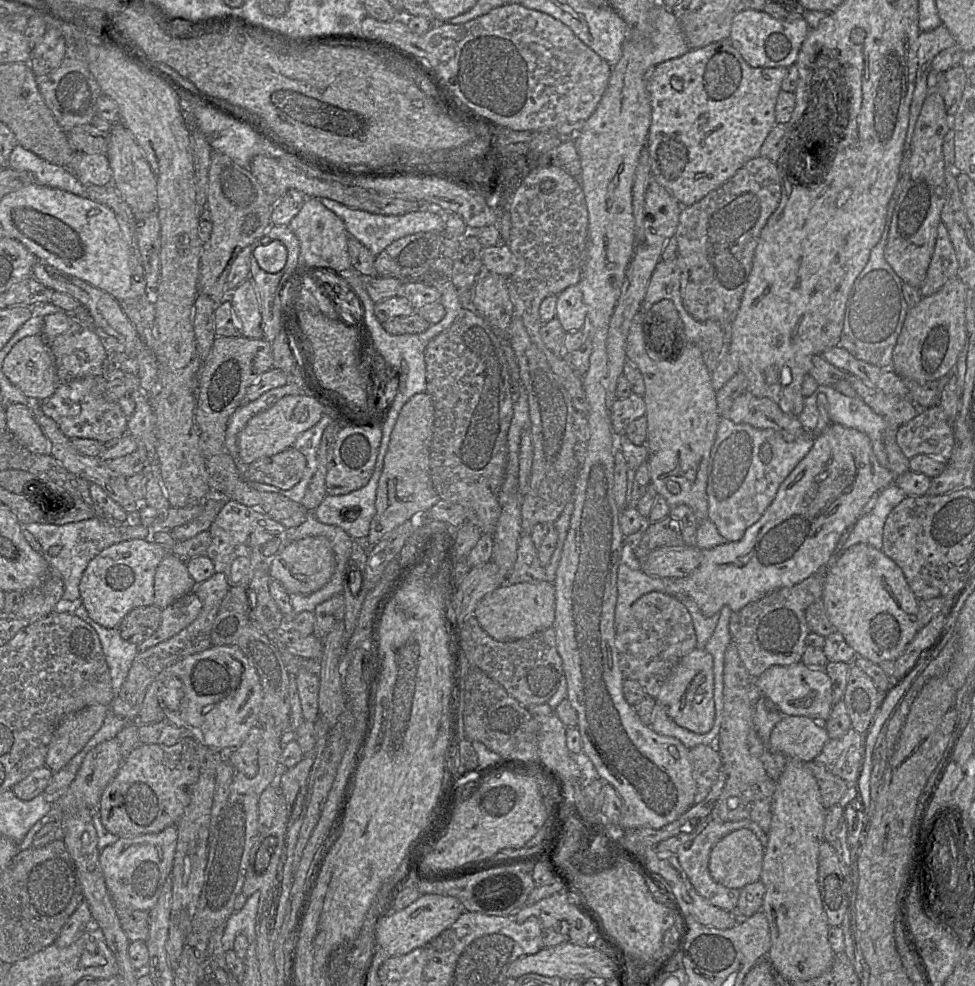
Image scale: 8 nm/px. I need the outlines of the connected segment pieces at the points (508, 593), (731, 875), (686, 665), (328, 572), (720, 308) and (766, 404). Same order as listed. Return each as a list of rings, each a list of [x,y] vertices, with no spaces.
[[[553,583],[504,584],[487,594],[477,605],[473,616],[480,626],[499,642],[517,641],[553,627],[555,588]]]
[[[748,829],[734,830],[712,848],[709,873],[718,884],[741,889],[760,881],[764,850],[753,832]]]
[[[695,648],[675,666],[656,697],[668,716],[680,727],[706,734],[715,720],[713,657],[705,649]]]
[[[308,536],[289,543],[272,561],[268,573],[289,594],[308,595],[321,589],[330,580],[334,569],[335,558],[329,540],[324,536]]]
[[[761,155],[747,161],[728,181],[700,201],[682,209],[675,232],[680,293],[687,312],[698,321],[712,320],[729,329],[741,305],[758,240],[768,218],[778,208],[781,183],[776,163]]]
[[[748,391],[735,399],[727,417],[735,424],[773,429],[787,442],[808,433],[798,417],[784,413],[772,399],[758,398]]]

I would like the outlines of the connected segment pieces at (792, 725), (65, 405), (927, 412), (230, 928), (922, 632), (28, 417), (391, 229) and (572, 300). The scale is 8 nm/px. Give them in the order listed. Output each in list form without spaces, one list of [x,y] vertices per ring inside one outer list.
[[[784,716],[772,729],[767,748],[807,763],[813,762],[829,739],[825,725],[805,716]]]
[[[103,374],[83,377],[59,384],[48,399],[40,401],[39,408],[45,416],[53,419],[61,432],[69,439],[85,438],[106,443],[127,433],[128,417],[117,402],[107,401],[103,396]]]
[[[940,405],[919,409],[919,413],[912,420],[898,428],[896,441],[908,459],[926,454],[948,462],[954,445],[953,422],[948,420]]]
[[[254,892],[247,898],[244,906],[228,918],[221,938],[224,951],[233,949],[234,940],[238,934],[245,935],[249,944],[256,942],[255,925],[259,899],[260,892]]]
[[[938,613],[927,625],[918,630],[902,654],[895,659],[893,676],[889,677],[890,683],[901,676],[921,652],[931,647],[945,626],[947,616],[948,614]]]
[[[5,404],[7,426],[17,441],[35,454],[50,455],[51,445],[36,422],[29,407]]]
[[[318,198],[330,211],[344,222],[350,237],[363,244],[374,256],[379,255],[394,241],[418,232],[442,233],[445,229],[445,216],[435,208],[420,208],[417,211],[402,215],[380,215],[364,210],[352,209],[335,200]]]
[[[572,285],[557,295],[555,318],[565,333],[578,331],[587,323],[587,308],[582,299],[580,285]]]

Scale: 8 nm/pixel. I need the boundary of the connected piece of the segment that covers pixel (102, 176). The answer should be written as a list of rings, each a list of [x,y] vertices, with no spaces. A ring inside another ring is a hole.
[[[75,152],[72,172],[83,185],[103,186],[112,180],[112,171],[105,154]]]

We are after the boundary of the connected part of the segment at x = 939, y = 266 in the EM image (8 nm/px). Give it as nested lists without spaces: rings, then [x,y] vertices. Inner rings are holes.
[[[940,222],[934,252],[925,279],[919,291],[922,297],[930,296],[952,277],[959,276],[959,263],[946,226]]]

